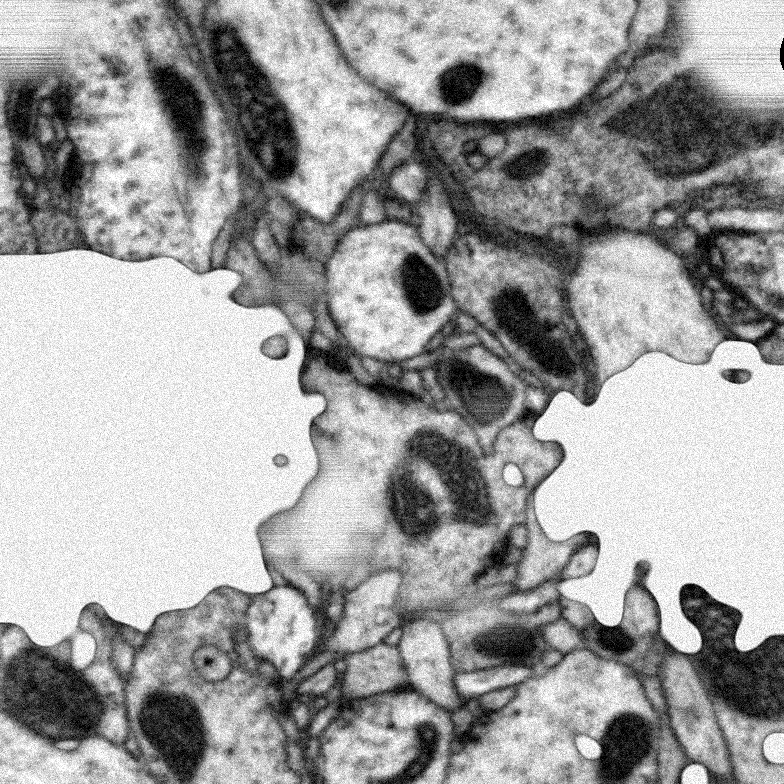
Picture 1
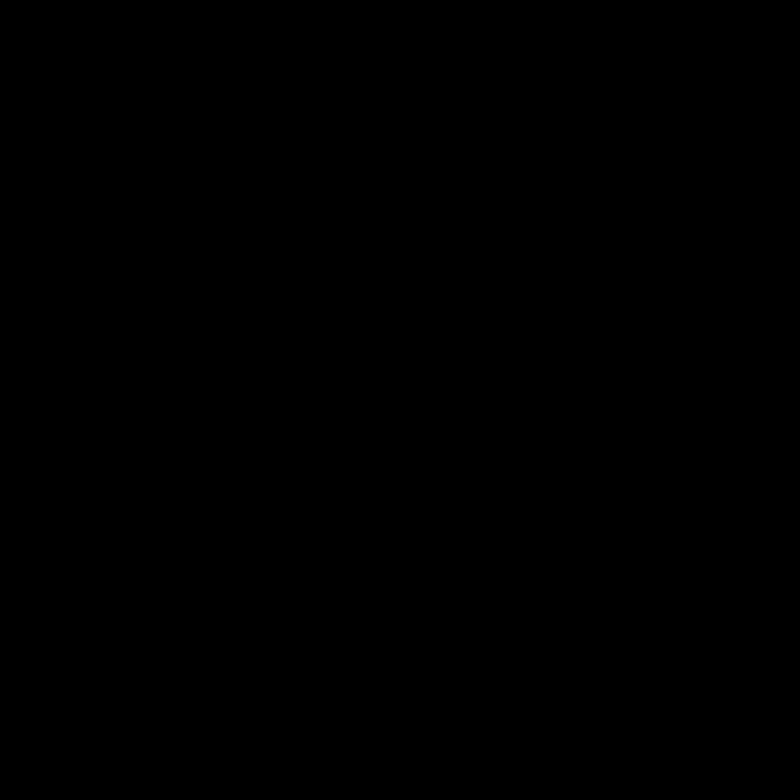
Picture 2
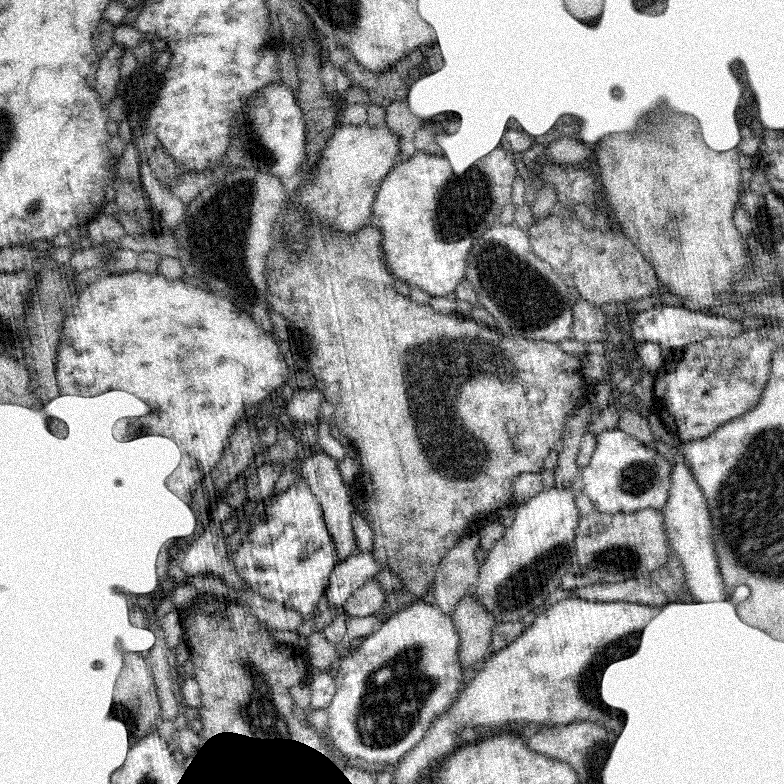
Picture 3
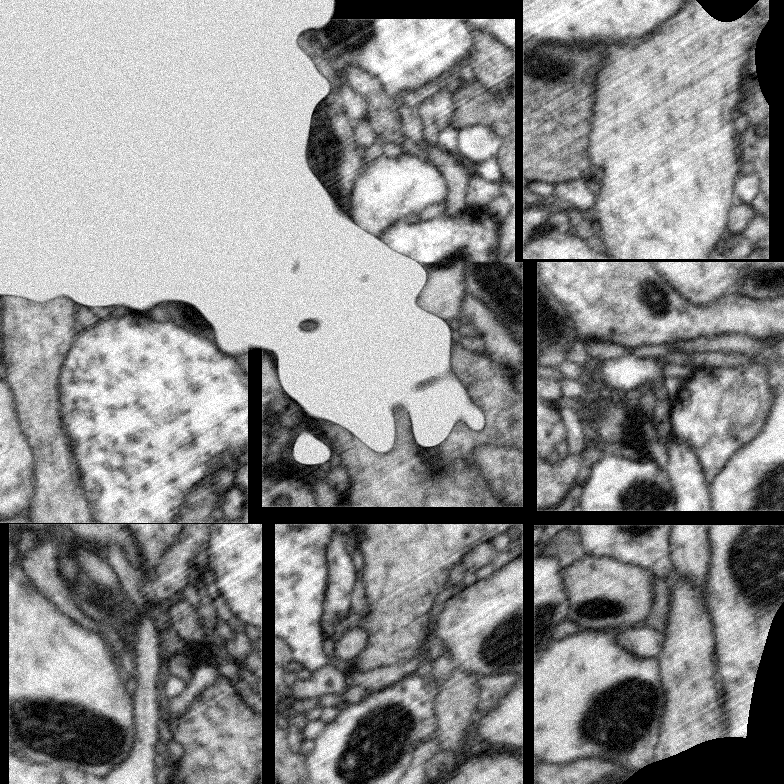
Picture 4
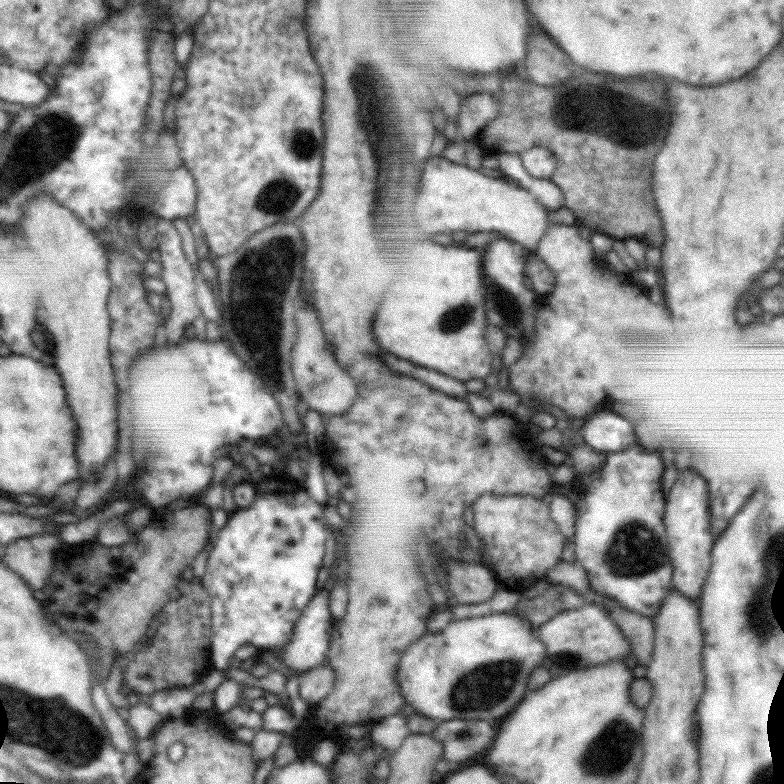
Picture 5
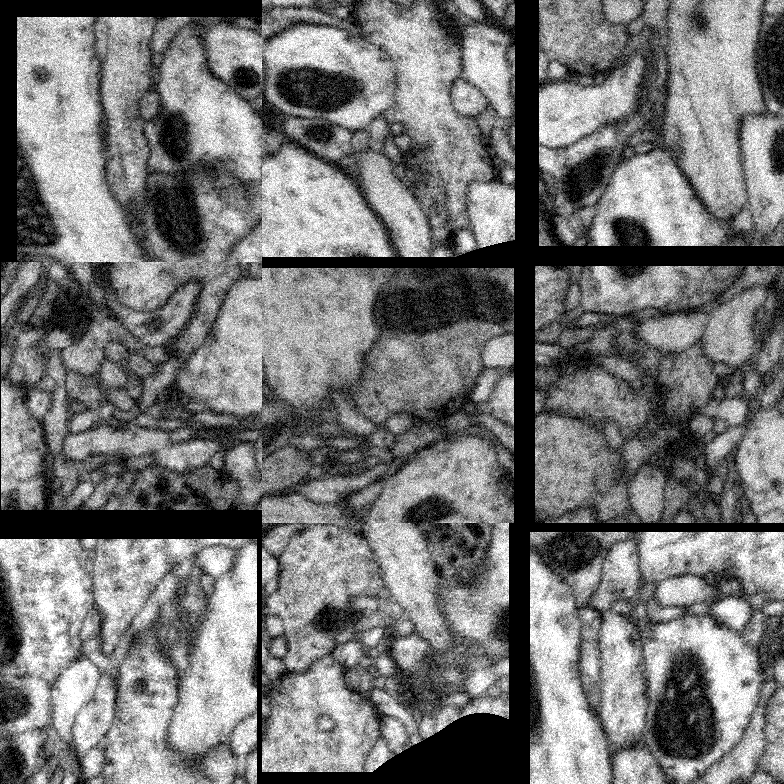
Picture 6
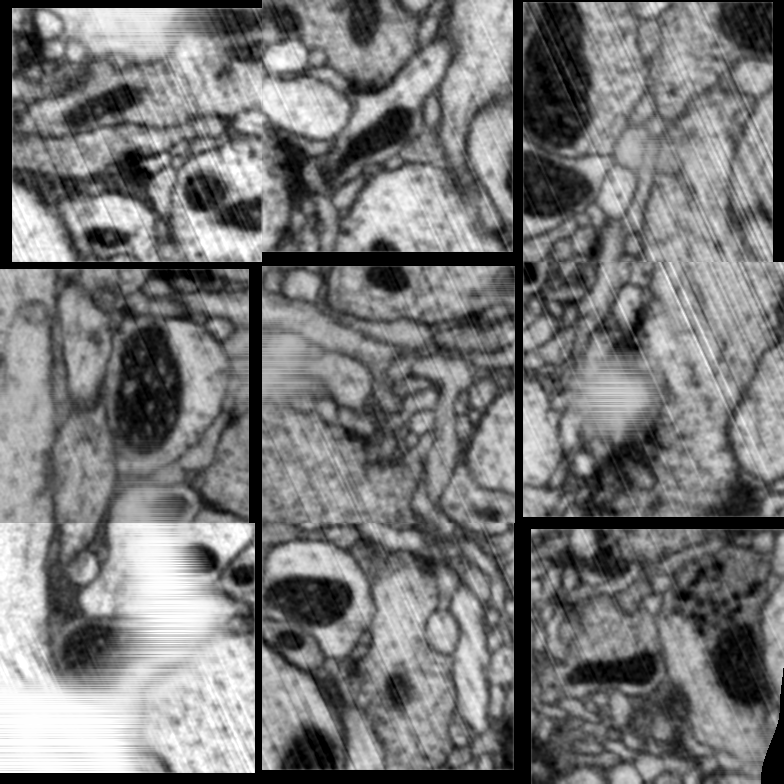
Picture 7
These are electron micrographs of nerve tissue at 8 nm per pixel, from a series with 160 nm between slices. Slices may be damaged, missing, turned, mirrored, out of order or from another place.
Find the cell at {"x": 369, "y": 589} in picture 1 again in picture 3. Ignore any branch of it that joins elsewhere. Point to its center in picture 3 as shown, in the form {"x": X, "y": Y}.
{"x": 370, "y": 601}

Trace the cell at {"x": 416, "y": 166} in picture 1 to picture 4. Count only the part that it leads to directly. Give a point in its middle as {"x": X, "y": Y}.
{"x": 481, "y": 144}

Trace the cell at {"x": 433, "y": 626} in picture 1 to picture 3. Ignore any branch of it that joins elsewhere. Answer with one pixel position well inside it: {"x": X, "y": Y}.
{"x": 476, "y": 627}

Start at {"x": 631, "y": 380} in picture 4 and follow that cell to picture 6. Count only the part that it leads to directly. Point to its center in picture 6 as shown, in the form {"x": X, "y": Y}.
{"x": 733, "y": 613}

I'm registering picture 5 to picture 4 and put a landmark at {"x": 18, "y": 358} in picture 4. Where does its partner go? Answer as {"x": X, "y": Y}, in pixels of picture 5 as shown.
{"x": 62, "y": 347}

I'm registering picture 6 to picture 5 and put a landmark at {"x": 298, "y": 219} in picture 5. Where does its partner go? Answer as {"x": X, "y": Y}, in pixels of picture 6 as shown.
{"x": 773, "y": 136}

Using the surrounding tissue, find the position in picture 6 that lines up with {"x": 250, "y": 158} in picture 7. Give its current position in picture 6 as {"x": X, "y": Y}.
{"x": 458, "y": 434}

